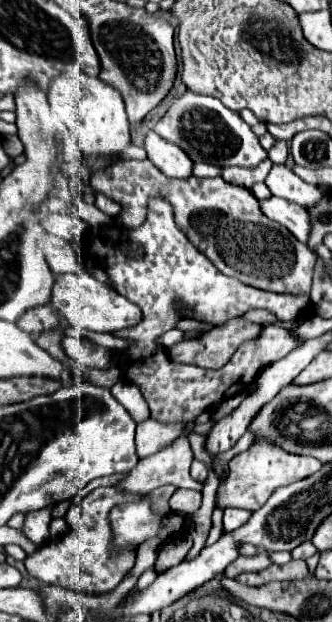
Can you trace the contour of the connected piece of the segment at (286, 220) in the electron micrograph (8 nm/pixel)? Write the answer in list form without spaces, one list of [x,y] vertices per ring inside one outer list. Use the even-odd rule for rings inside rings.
[[[271,195],[269,199],[259,201],[259,207],[271,221],[281,223],[299,241],[307,243],[307,237],[309,237],[309,231],[311,231],[311,219],[309,219],[309,213],[301,205]]]

